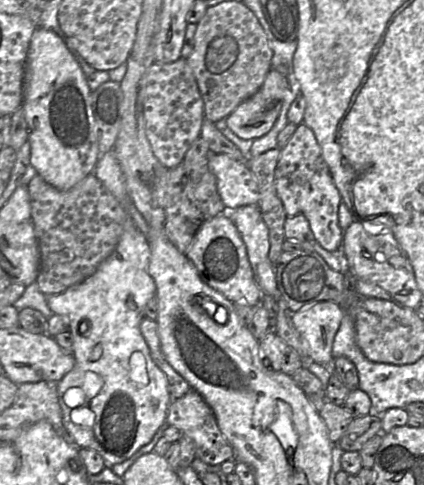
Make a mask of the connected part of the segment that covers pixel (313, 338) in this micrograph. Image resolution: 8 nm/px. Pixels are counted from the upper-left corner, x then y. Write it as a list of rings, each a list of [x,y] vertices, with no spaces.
[[[323,301],[293,314],[293,324],[306,343],[308,360],[331,368],[332,346],[344,308],[336,302]]]

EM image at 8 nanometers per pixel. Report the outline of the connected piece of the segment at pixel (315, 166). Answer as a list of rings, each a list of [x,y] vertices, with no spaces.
[[[304,123],[297,126],[286,146],[280,150],[280,157],[275,170],[276,189],[288,216],[303,215],[309,222],[314,239],[327,251],[336,252],[342,245],[343,230],[339,225],[338,209],[342,201],[329,167],[325,162],[321,148],[313,131]]]

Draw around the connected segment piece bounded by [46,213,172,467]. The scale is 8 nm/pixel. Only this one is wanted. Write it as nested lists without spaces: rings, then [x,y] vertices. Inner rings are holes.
[[[127,213],[123,232],[114,252],[97,270],[65,292],[46,297],[53,315],[61,315],[68,319],[73,338],[75,365],[57,382],[63,423],[69,440],[77,448],[89,448],[98,452],[107,467],[124,462],[147,445],[154,435],[167,425],[168,408],[172,402],[166,375],[152,360],[149,347],[140,330],[146,305],[156,296],[156,284],[148,272],[150,257],[148,238],[137,228]],[[95,348],[99,348],[101,355],[97,360],[92,360]],[[80,406],[88,406],[94,412],[94,422],[91,426],[79,425],[72,421],[72,409]]]

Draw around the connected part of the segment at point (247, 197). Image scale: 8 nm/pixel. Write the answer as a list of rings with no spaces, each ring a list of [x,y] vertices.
[[[210,154],[208,168],[216,177],[217,190],[228,212],[241,206],[258,206],[259,186],[246,162],[226,154]]]

